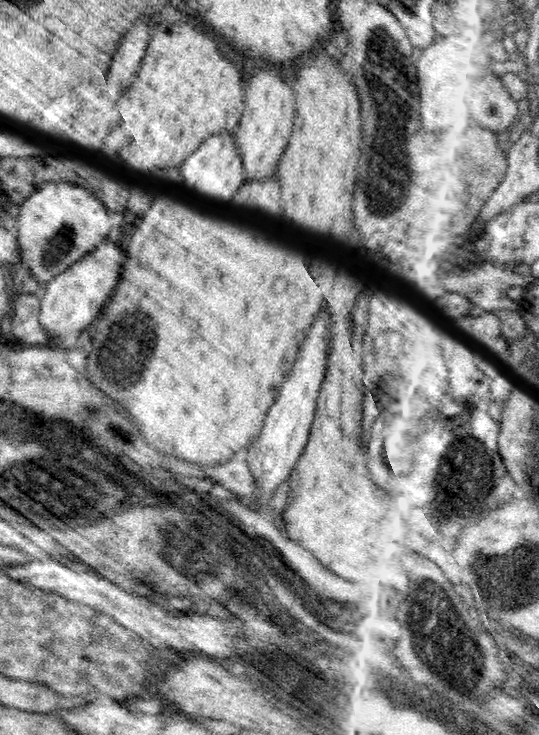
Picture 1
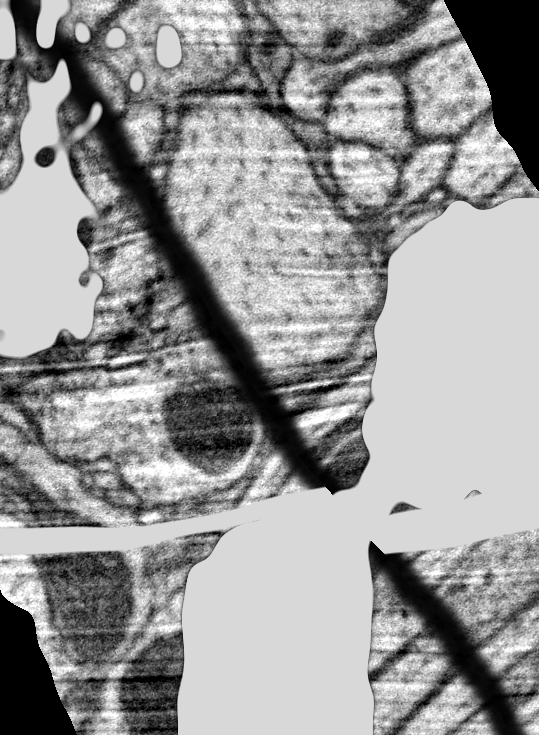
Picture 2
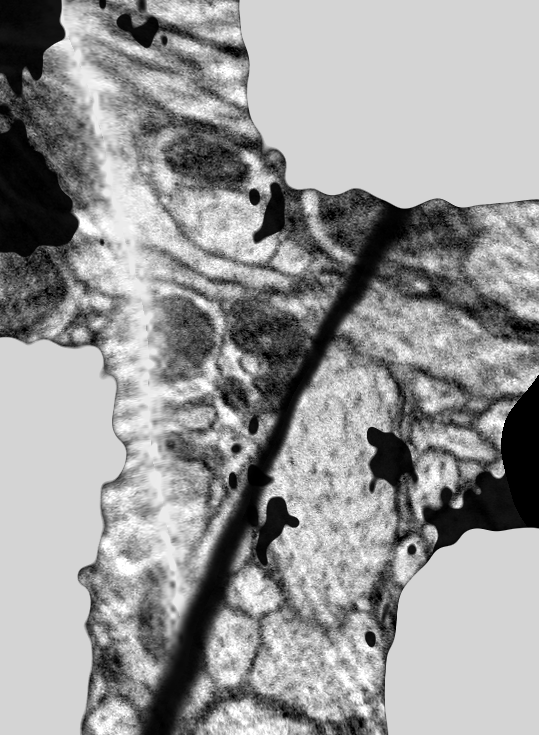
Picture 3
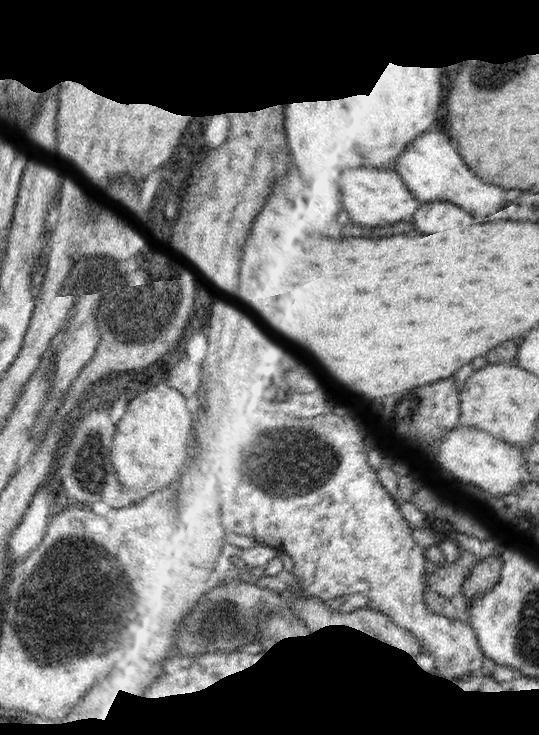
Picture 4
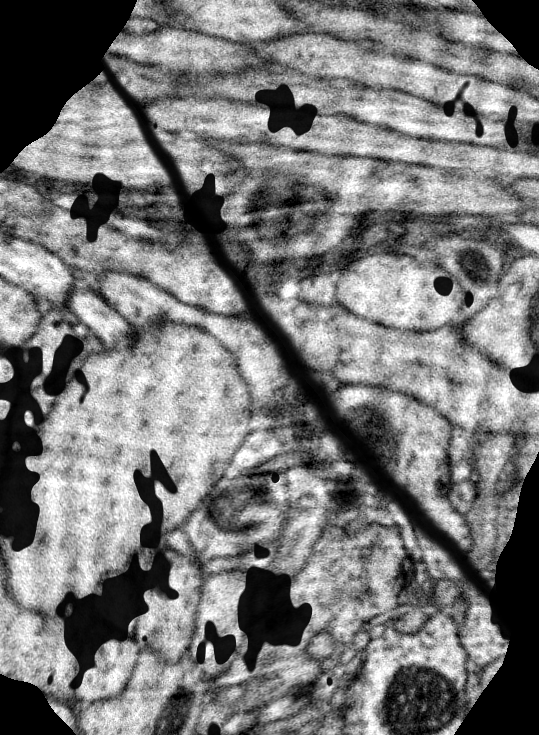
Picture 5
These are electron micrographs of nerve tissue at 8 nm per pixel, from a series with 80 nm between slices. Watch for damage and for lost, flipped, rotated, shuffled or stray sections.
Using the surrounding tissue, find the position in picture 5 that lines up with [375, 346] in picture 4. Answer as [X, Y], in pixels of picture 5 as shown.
[190, 433]

